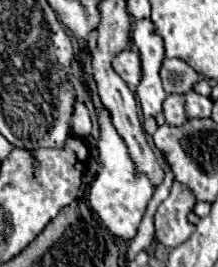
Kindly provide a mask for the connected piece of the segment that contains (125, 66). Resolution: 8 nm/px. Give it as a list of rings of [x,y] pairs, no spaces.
[[[129,48],[119,52],[113,62],[111,62],[113,70],[131,86],[137,86],[141,80],[141,68],[139,68],[139,54],[131,52]]]

